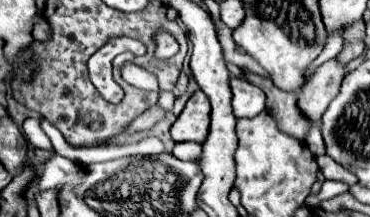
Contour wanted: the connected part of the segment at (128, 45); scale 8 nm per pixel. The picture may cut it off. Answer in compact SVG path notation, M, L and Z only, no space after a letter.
M115 37L115 39L109 39L89 59L91 83L103 95L103 99L107 99L111 103L121 103L121 99L123 99L123 89L111 77L111 61L115 59L115 55L119 55L123 51L131 51L133 55L143 55L145 53L145 45L135 41L135 39L131 39L131 37Z

